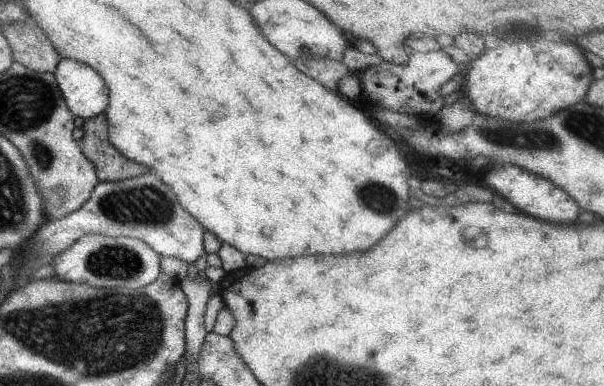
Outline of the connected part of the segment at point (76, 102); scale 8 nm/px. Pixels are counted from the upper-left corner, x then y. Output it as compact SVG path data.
M62 58L53 75L62 99L75 117L87 120L106 111L109 89L93 67Z

